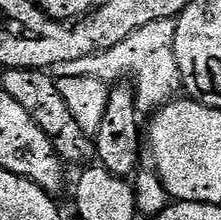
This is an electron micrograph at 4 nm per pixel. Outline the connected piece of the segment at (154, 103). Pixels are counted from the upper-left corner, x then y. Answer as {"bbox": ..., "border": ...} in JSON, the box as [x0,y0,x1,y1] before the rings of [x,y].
{"bbox":[49,19,183,113],"border":[[[159,19],[157,22],[149,22],[110,50],[70,62],[57,62],[49,69],[50,75],[57,80],[63,77],[95,77],[108,84],[122,81],[125,75],[135,75],[138,113],[152,113],[178,95],[183,88],[182,74],[175,59],[176,29],[176,19]]]}

